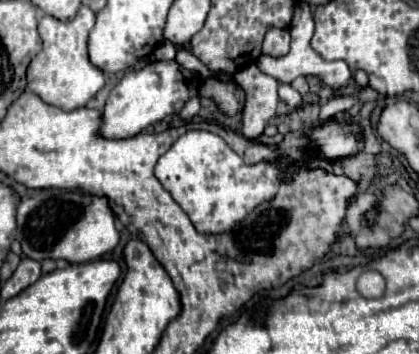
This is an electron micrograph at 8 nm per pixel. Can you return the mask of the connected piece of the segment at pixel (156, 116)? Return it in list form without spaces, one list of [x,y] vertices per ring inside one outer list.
[[[175,60],[153,62],[141,70],[131,70],[111,90],[103,110],[99,134],[109,140],[137,136],[147,126],[153,126],[165,116],[181,112],[185,102],[197,94],[199,94],[199,80],[195,80],[195,74],[179,66]]]

